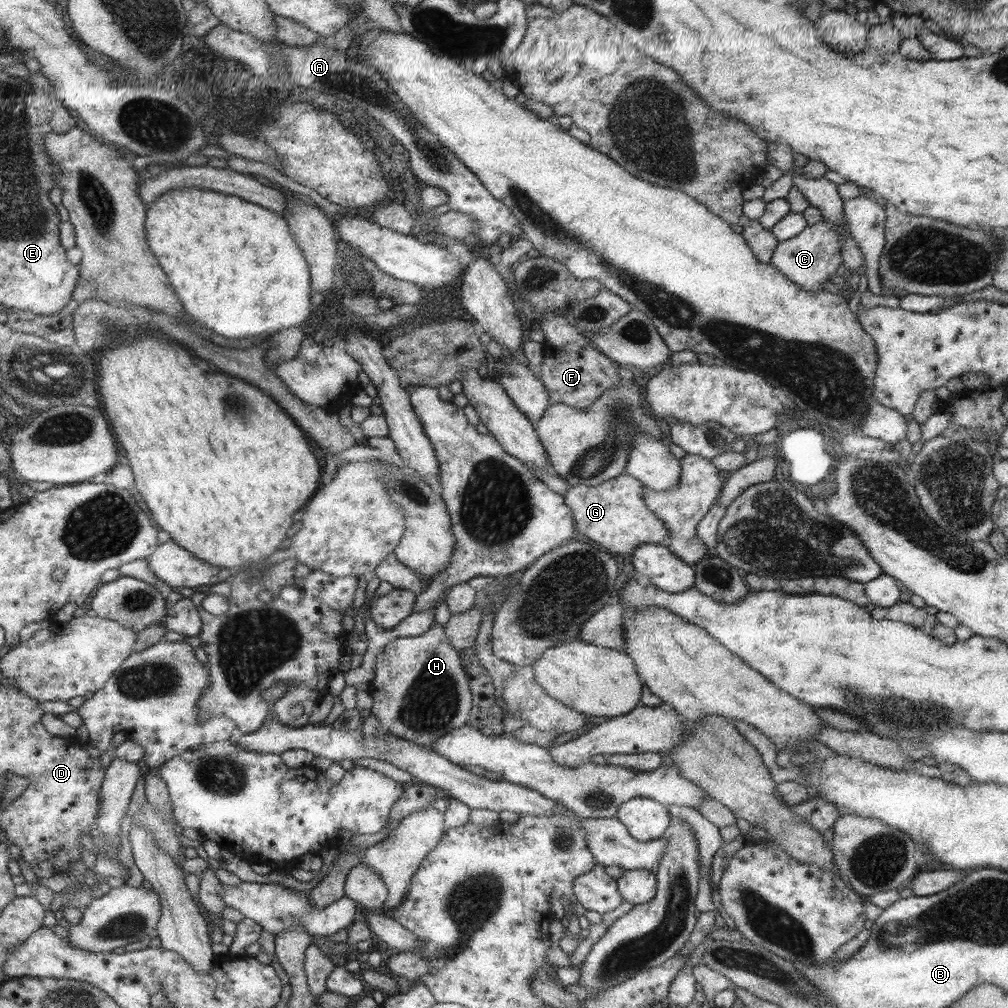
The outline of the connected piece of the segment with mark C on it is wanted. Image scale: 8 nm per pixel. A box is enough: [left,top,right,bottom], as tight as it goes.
[769,220,846,293]

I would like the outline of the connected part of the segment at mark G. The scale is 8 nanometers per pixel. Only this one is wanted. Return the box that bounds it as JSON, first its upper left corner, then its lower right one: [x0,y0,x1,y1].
[563,472,669,557]

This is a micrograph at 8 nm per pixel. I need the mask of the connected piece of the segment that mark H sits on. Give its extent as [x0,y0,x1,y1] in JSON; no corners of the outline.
[368,621,472,747]

